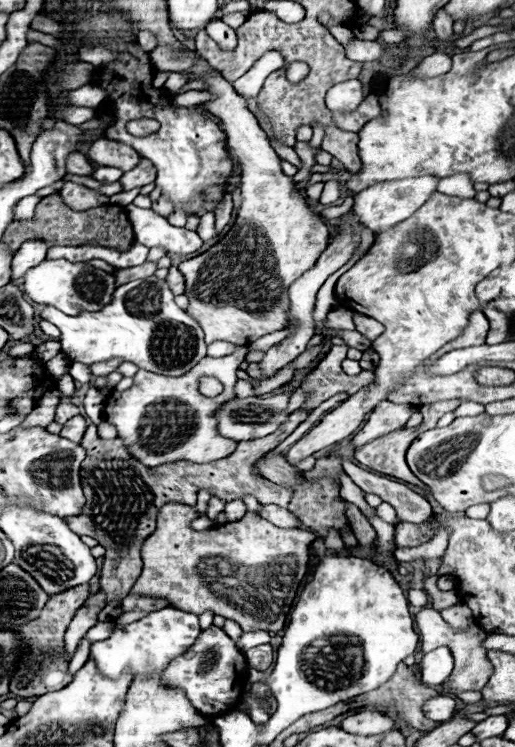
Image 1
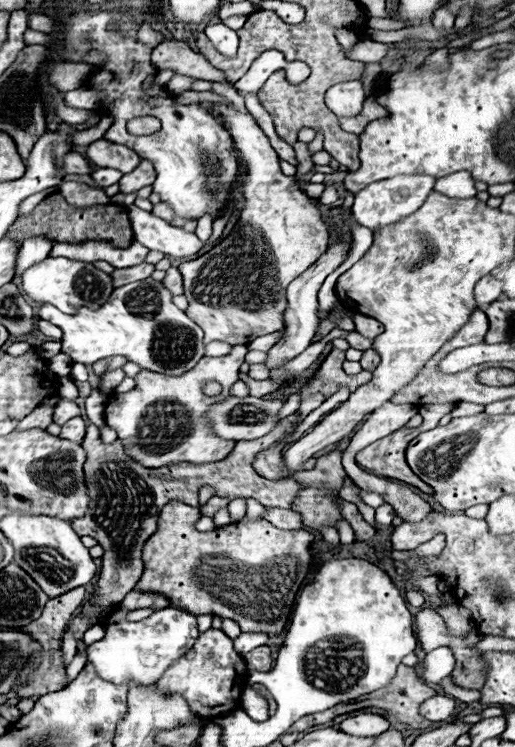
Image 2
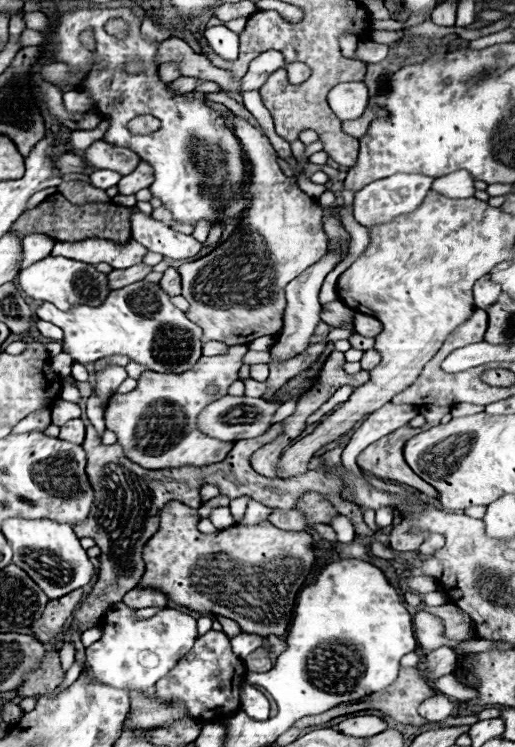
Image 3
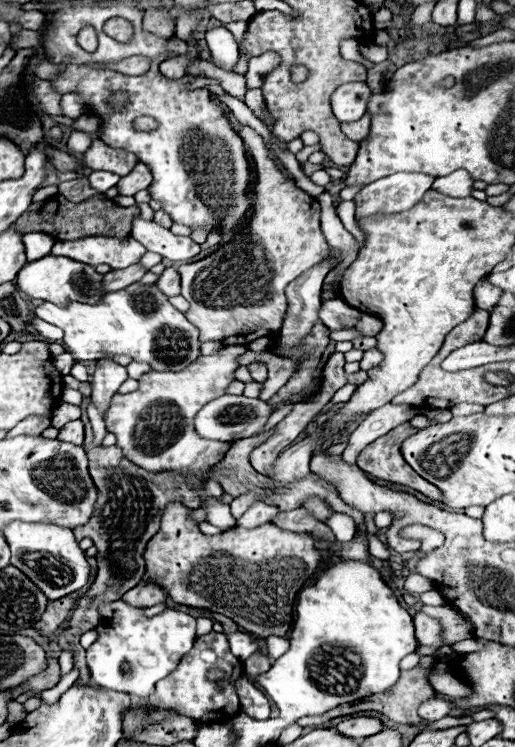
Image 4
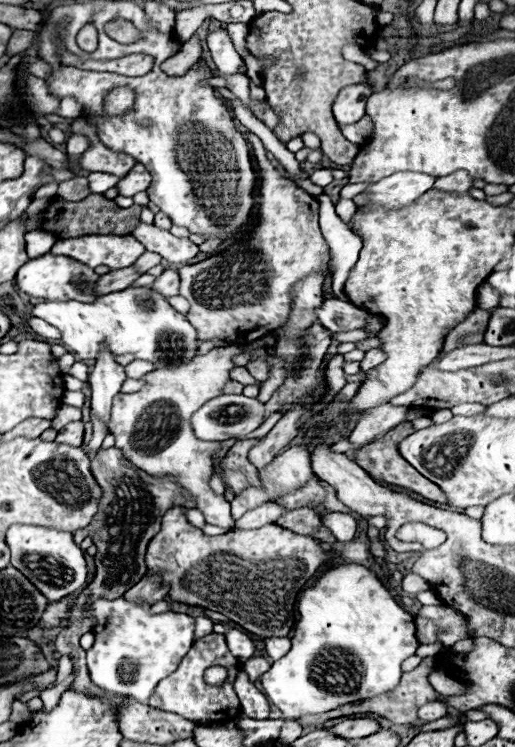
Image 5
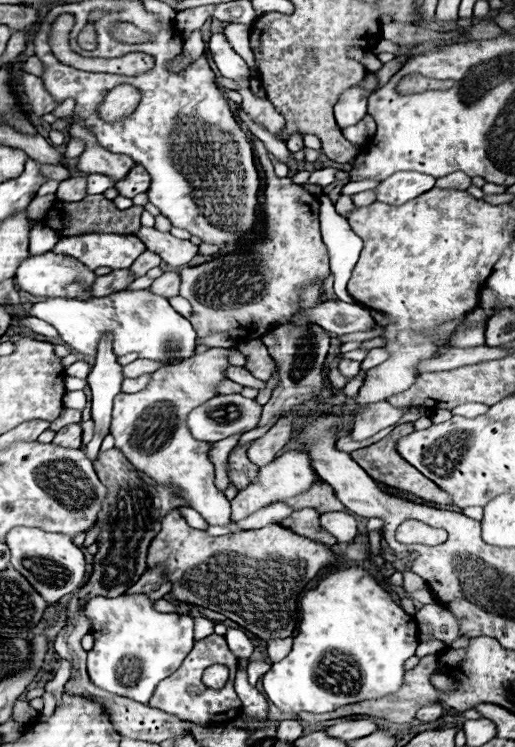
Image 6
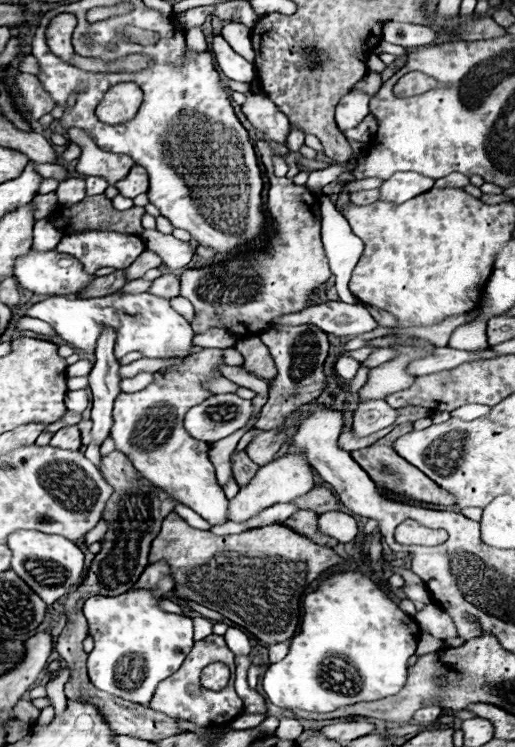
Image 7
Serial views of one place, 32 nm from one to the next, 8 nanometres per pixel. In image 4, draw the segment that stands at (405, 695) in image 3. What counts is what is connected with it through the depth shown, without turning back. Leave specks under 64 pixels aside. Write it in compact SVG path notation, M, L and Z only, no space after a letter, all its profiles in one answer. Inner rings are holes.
M420 664L416 666L414 670L404 670L400 674L400 680L396 684L396 688L390 688L388 692L382 692L378 696L370 696L368 700L360 700L360 702L352 702L352 704L342 704L340 708L332 708L328 710L326 714L320 714L320 716L304 716L298 720L300 726L318 726L318 724L324 724L332 718L338 718L338 716L346 716L346 714L354 714L354 712L366 712L366 710L374 710L374 712L380 712L384 716L388 716L392 722L396 724L420 724L420 716L416 714L418 712L418 706L430 698L436 698L436 692L434 688L430 686L428 682L428 672L430 672L430 664Z

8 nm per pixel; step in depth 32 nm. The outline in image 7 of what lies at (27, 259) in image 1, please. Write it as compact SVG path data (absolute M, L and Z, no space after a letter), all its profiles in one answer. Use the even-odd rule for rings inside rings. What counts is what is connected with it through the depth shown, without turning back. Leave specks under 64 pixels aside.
M50 216L38 220L34 224L34 250L54 250L58 240L64 236L64 232L60 228L54 228Z

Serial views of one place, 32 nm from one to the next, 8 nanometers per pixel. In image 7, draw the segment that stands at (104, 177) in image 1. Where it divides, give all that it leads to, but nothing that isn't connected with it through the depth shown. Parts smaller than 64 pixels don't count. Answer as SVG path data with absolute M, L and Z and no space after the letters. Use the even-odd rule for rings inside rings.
M88 176L86 178L86 196L96 196L96 194L104 194L104 190L108 188L106 180L100 180L96 176Z

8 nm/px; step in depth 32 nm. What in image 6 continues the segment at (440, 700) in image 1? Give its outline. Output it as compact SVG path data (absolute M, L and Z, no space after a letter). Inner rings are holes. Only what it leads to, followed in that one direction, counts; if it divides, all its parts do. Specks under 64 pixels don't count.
M430 704L430 706L424 706L416 712L416 720L422 722L422 724L428 724L428 722L434 722L438 718L444 716L444 708L440 704Z

